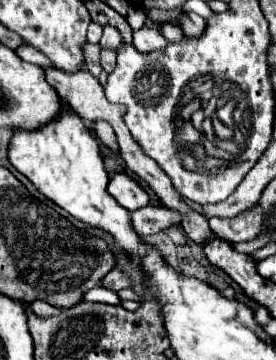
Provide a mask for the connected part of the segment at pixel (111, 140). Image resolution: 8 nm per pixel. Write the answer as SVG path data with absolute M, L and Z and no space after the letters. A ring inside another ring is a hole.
M94 122L92 130L104 146L108 146L112 152L118 152L118 142L116 142L114 130L112 130L112 126L108 126L108 122Z

